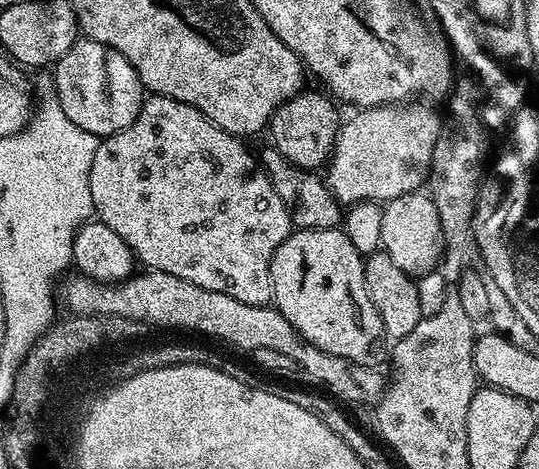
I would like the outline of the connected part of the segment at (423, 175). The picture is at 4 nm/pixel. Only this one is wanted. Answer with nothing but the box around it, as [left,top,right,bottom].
[327,103,443,206]

